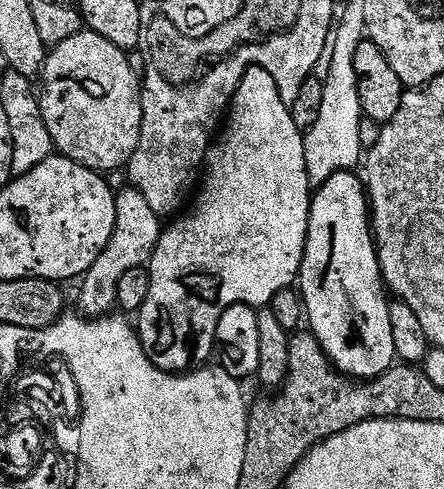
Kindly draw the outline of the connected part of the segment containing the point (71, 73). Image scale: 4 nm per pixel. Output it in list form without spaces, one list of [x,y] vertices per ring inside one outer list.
[[[85,28],[78,36],[70,36],[70,40],[62,40],[62,44],[51,47],[38,78],[38,97],[46,132],[50,132],[52,146],[59,157],[69,158],[97,172],[127,167],[142,132],[142,78],[130,68],[129,55],[110,44],[106,36],[98,36]]]

